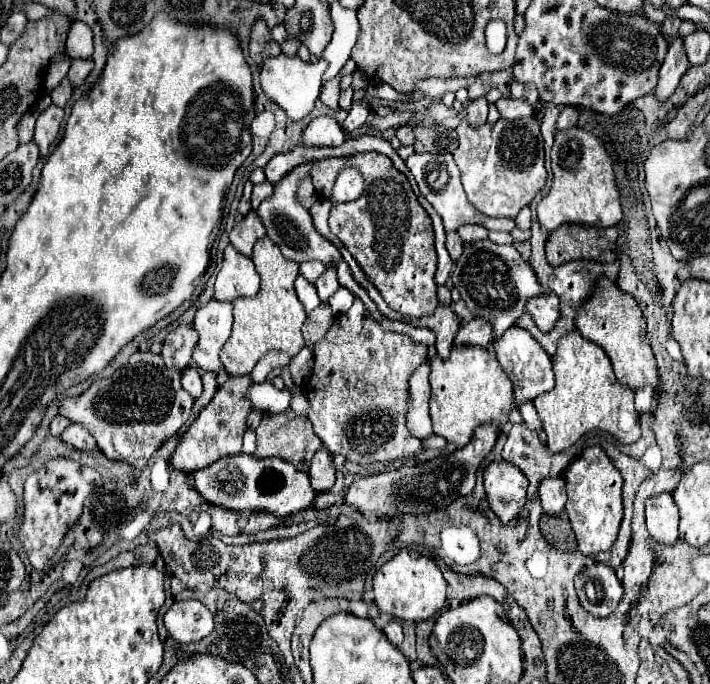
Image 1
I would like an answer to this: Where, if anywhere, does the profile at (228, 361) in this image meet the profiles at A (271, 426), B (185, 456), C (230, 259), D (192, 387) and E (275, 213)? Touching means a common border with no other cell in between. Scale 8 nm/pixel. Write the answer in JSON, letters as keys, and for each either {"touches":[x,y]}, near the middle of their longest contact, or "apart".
{"A":"apart","B":{"touches":[240,375]},"C":{"touches":[259,282]},"D":"apart","E":{"touches":[281,250]}}

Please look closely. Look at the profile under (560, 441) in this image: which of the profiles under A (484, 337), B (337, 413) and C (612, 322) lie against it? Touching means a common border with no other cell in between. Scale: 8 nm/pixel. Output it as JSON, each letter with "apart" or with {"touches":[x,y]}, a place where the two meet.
{"A":"apart","B":"apart","C":{"touches":[607,357]}}

